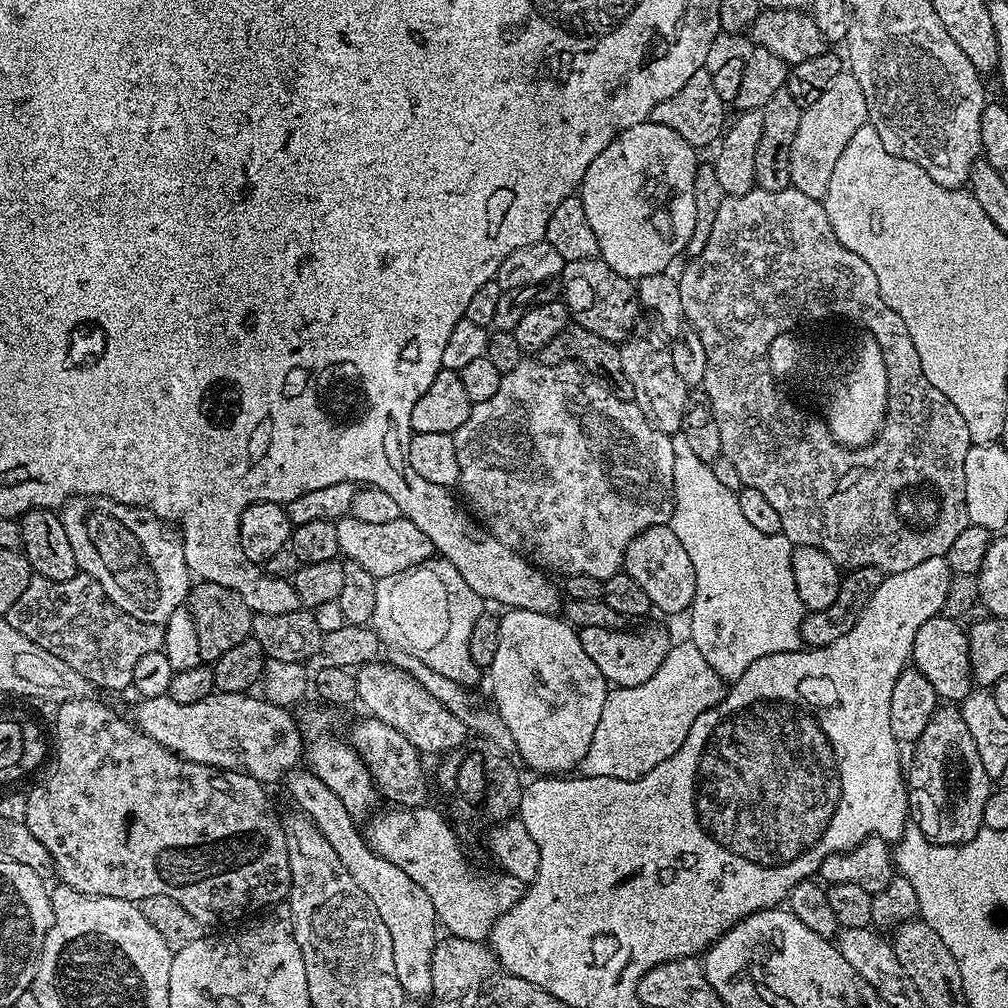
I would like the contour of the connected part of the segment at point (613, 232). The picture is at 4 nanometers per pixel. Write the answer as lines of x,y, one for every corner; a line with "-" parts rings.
645,122
638,126
630,126
590,166
578,189
582,206
586,210
586,222
590,222
590,230
594,230
594,238
598,238
600,247
599,259
605,260
610,270
618,270
618,274
627,280
639,282
643,276
667,273
672,259
679,252
683,253
690,242
690,234
694,234
696,211
694,210
694,174
698,163
697,149
682,138
682,134
674,134
670,126
662,126

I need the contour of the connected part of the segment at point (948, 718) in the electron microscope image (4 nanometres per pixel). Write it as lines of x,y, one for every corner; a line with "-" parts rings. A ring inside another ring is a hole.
940,706
926,722
926,730
914,741
912,765
906,768
906,783
910,801
911,819
920,827
922,834
935,844
964,844
971,836
980,831
984,822
984,807
988,793
994,784
982,766
978,746
974,746
974,737
966,727
966,718
962,718
959,707

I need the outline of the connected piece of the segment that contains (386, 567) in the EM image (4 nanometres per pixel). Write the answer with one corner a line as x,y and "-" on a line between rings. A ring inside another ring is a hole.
349,514
335,521
335,526
338,530
340,556
344,560
358,562
362,570
367,570
377,580
415,568
418,564
426,564
434,556
430,538
426,538
426,534
422,534
414,522
403,518
394,522
358,522
358,518

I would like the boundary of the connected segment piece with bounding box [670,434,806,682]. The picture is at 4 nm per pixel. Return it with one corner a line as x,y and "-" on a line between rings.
683,434
673,435
672,445
674,446
674,494
672,495
670,527
674,530
674,534
678,534
678,542
682,542
686,554
690,554
690,562
694,566
694,574
696,575
696,599
693,600
690,615
687,617
687,619
689,618
688,632
692,635
689,636
690,642
694,646
698,646
702,658
706,658
706,662
710,662
710,666
714,666
714,670
721,680
735,682
758,658
779,652
795,652
801,647
800,624
805,618
806,609
798,598
798,590
794,586
794,574
792,573
792,549
794,545
786,535
771,536
764,534
755,526
750,526
749,520
742,515
742,506
738,506
736,493
726,490
726,486
722,486
722,482
718,482
718,478
714,478
712,464
702,462
702,458
698,458
698,454
694,454
690,442
686,442

